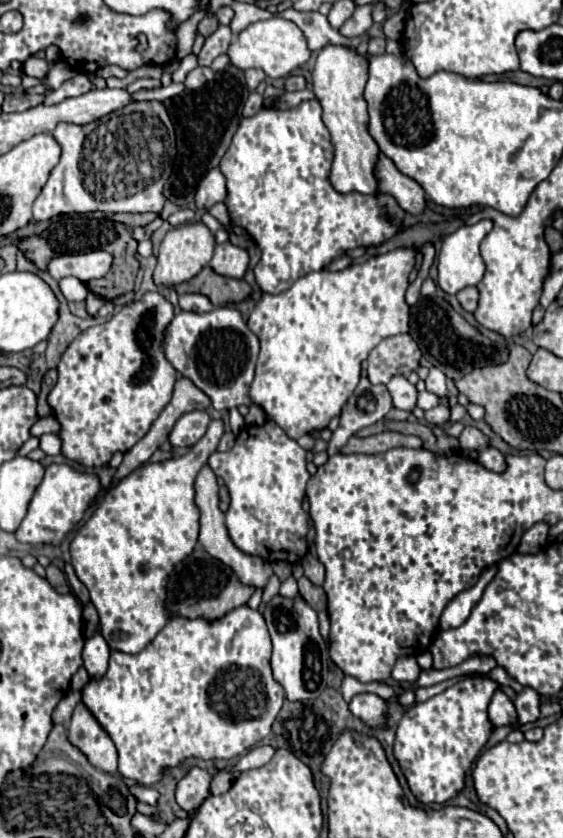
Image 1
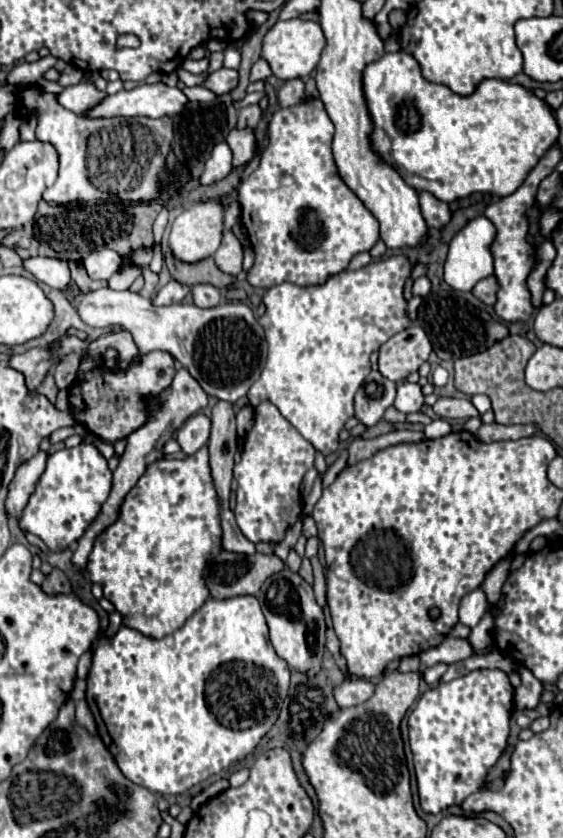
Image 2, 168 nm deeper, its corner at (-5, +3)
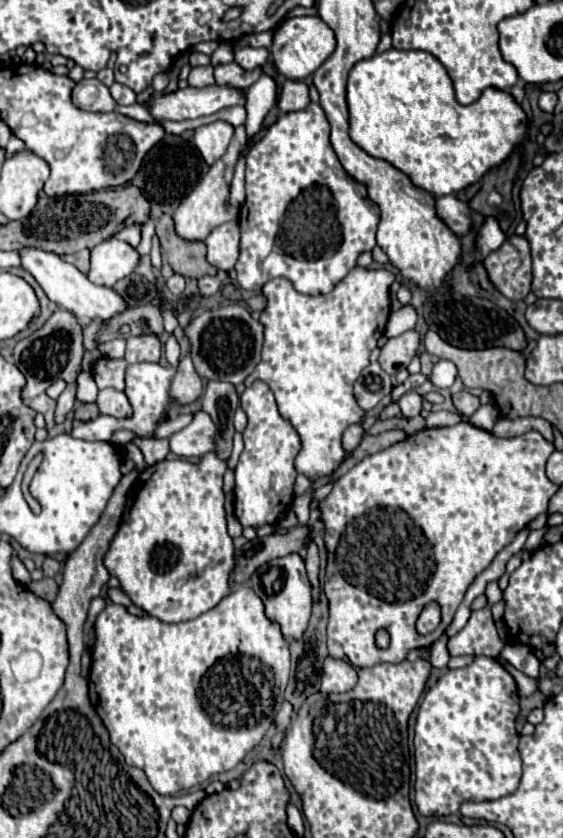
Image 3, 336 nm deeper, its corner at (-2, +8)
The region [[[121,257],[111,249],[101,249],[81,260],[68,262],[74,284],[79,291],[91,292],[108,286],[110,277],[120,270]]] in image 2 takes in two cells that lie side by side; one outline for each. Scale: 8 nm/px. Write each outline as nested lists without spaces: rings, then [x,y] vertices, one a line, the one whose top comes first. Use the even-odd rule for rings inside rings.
[[[101,249],[81,259],[90,279],[108,281],[120,270],[121,257],[111,249]]]
[[[81,260],[70,261],[68,262],[68,265],[69,270],[71,271],[71,277],[73,278],[74,284],[78,286],[79,291],[97,291],[98,288],[108,286],[107,281],[90,279],[87,270],[83,268]]]

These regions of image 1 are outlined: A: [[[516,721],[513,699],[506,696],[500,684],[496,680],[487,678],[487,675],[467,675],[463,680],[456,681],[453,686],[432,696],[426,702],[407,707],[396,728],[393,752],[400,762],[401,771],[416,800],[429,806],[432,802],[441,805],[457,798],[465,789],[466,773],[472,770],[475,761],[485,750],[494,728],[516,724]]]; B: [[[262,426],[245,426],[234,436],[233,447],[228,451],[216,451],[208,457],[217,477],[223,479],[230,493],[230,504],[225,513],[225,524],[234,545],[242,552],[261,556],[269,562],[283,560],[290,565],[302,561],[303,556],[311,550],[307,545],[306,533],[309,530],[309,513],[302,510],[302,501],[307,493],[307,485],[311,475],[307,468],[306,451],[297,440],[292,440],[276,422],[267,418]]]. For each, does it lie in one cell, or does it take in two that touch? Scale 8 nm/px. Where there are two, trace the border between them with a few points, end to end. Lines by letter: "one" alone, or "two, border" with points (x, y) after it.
A: two, border (500, 689), (493, 694), (487, 707), (489, 719), (495, 726)
B: one

